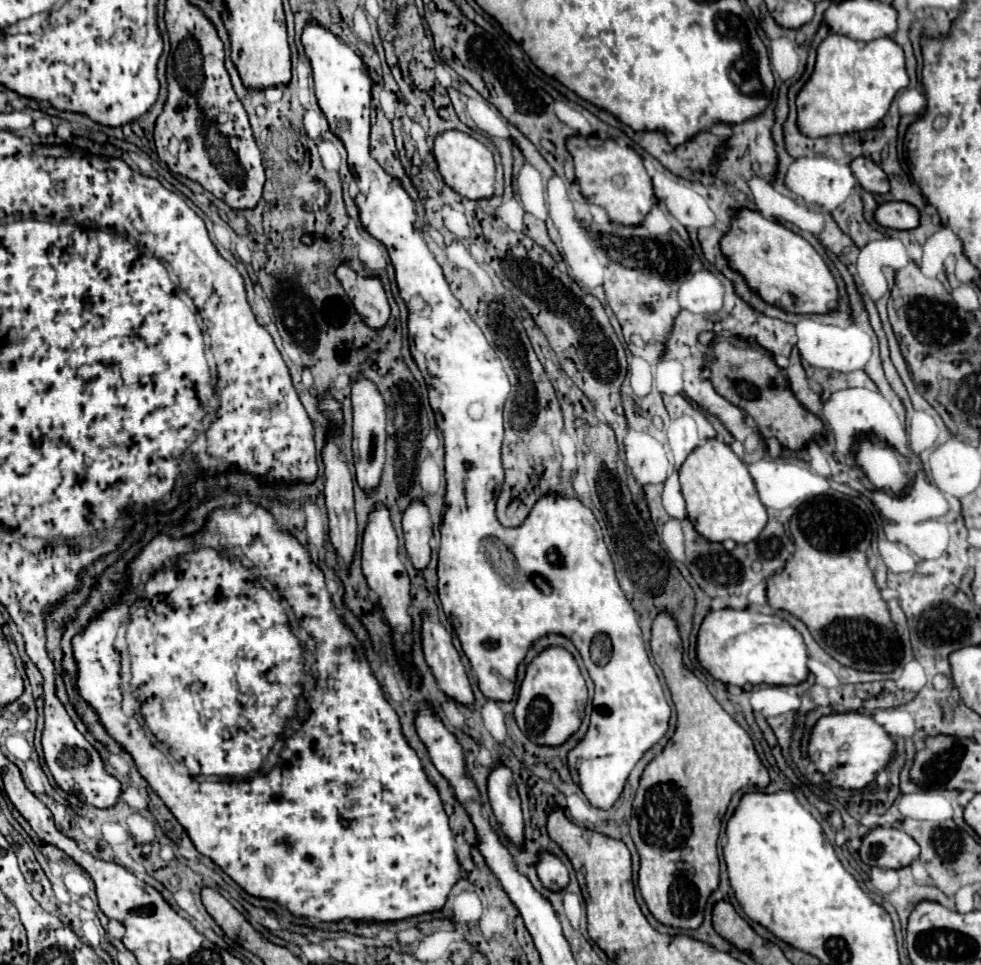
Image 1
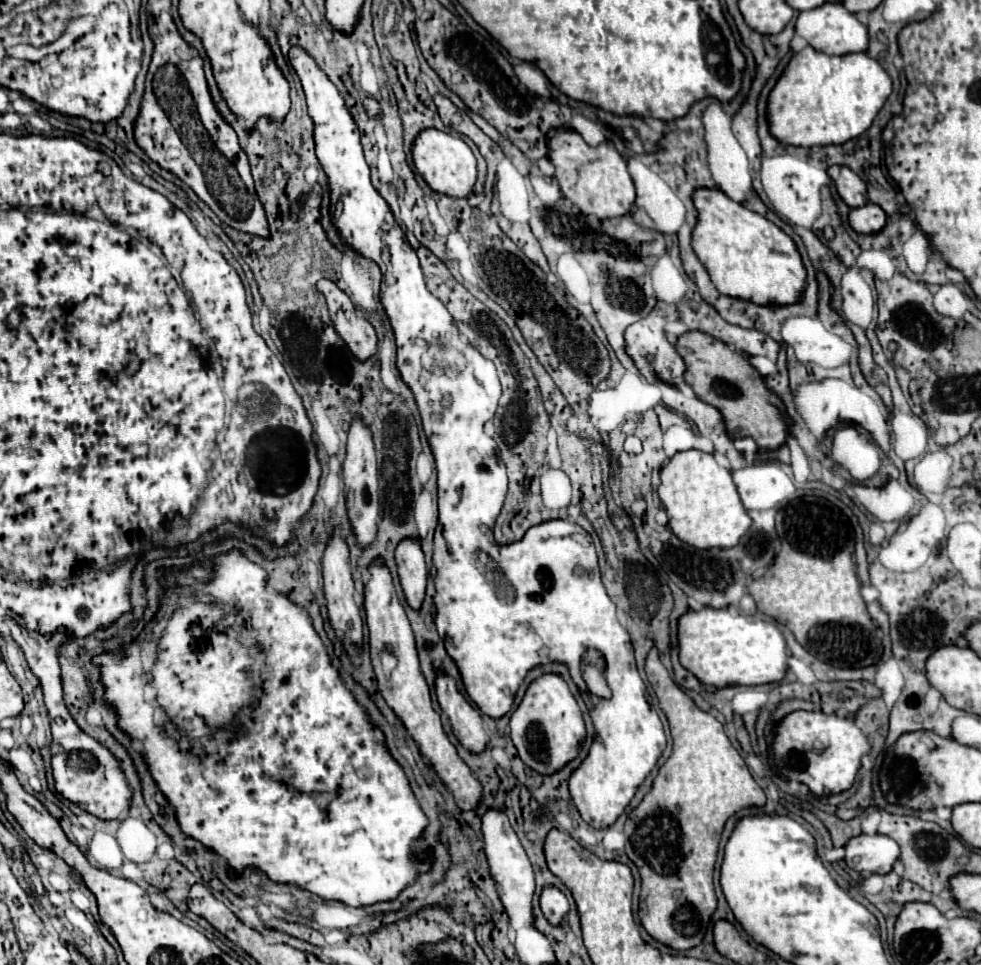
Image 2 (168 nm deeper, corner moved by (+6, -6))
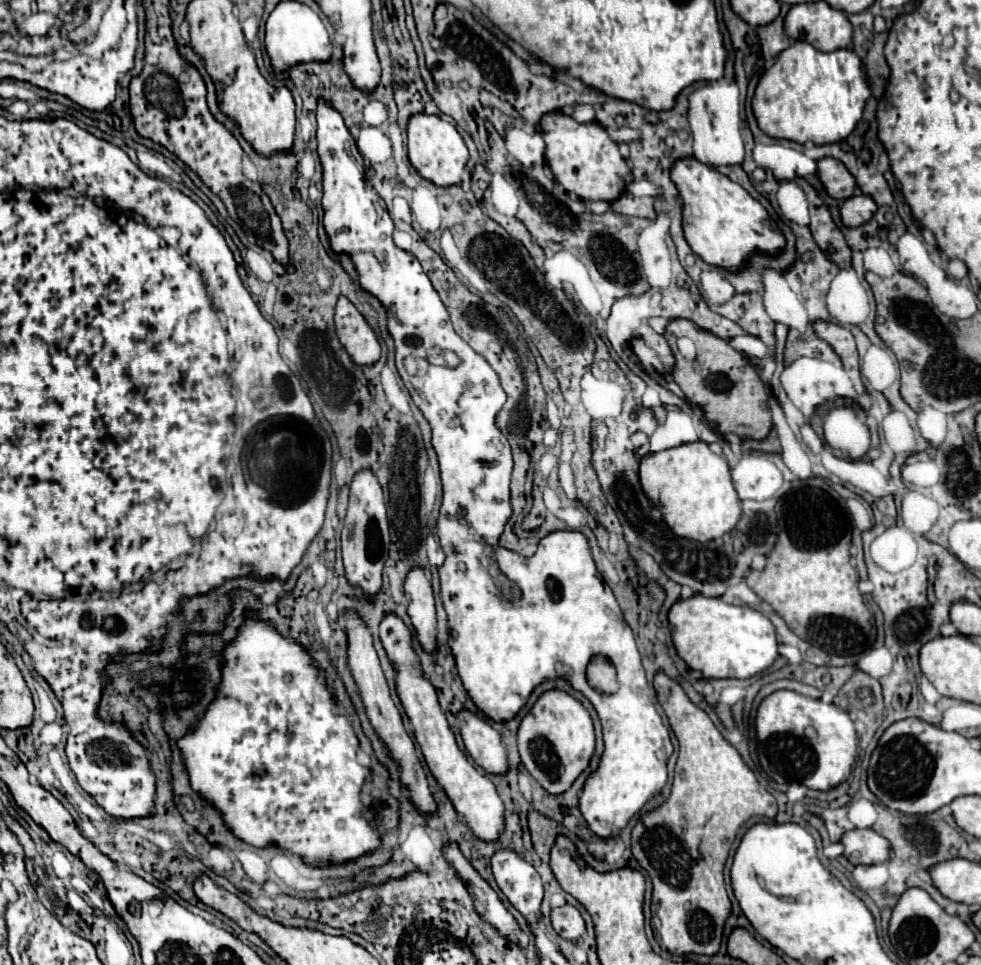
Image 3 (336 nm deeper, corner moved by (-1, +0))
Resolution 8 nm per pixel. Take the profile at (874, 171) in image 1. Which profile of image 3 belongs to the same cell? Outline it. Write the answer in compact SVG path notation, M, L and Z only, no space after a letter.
M819 159L817 171L819 171L819 177L821 177L827 193L833 199L845 201L851 195L855 195L857 181L839 159Z

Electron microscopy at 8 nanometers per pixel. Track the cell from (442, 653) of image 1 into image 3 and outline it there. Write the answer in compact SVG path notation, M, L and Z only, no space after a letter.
M461 709L457 719L465 749L475 759L475 763L479 763L489 773L505 773L505 747L501 745L501 735L491 727L491 723L469 709Z

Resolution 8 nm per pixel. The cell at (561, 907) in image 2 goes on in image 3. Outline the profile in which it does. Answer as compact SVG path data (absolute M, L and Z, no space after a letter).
M573 905L555 907L551 911L551 921L553 921L553 929L565 939L579 939L585 933L583 917Z

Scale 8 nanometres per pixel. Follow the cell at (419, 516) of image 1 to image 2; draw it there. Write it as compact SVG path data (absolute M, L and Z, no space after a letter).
M404 539L398 545L396 565L398 565L398 577L400 577L400 585L402 585L406 603L414 611L420 611L424 593L426 593L428 571L424 565L424 553L416 539Z

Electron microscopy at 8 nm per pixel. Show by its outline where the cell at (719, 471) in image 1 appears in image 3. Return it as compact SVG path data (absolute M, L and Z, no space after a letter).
M705 441L685 443L679 447L665 449L665 451L651 453L651 455L643 457L641 467L639 467L639 477L641 477L641 485L643 485L645 495L661 509L667 525L679 537L705 543L705 541L723 537L725 533L733 531L737 521L741 519L741 499L737 497L737 491L733 489L729 465L721 455L713 453Z

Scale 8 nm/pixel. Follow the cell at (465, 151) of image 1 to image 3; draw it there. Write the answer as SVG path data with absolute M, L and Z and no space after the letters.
M425 113L413 115L407 127L407 147L409 147L409 161L421 173L421 177L429 179L439 187L451 187L461 183L461 175L469 161L469 151L463 137L451 123L443 121L437 115L425 115Z

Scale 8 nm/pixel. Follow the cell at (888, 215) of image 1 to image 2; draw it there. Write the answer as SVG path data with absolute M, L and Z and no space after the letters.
M866 203L862 207L850 209L848 221L856 233L874 233L886 225L886 213L878 205Z

